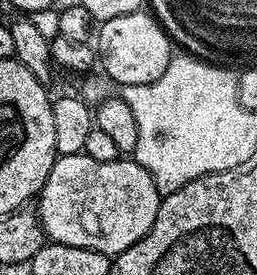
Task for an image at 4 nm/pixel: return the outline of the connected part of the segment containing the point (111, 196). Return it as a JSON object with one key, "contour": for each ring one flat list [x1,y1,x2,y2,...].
{"contour":[[87,154,79,155,62,155,53,162,51,173,47,177,47,181,41,187,41,193,35,203,35,210,38,219,41,220,41,228,45,231,46,236,54,243,62,243,63,245,71,245,72,247,82,247,83,249,91,249,98,251,110,257,116,257,119,253,123,253,131,245,135,245,135,241,139,241,146,233,155,225,155,217,161,208,162,194,157,190,155,181,151,177,151,173,147,173,147,169,143,169,143,165,139,165,136,159,132,157,118,157,115,161,95,161]]}

